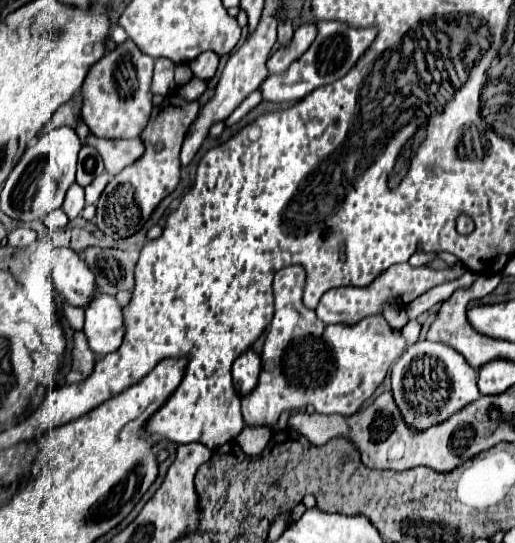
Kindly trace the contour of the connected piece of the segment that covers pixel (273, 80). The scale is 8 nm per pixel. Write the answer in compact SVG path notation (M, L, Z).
M318 22L318 36L312 42L312 46L298 58L294 60L288 70L282 74L270 74L260 90L264 94L264 100L272 102L290 102L290 100L300 100L312 90L320 88L322 84L332 84L348 74L352 66L358 62L358 58L368 50L368 46L374 42L378 34L378 28L354 28L344 22Z

